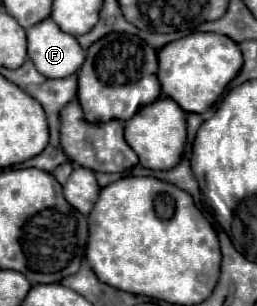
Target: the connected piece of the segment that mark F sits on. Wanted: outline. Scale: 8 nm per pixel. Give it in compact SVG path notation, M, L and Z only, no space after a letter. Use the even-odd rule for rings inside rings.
M48 17L28 29L28 57L44 77L68 77L80 69L86 53L74 35L60 31L60 27L56 27L56 23Z

